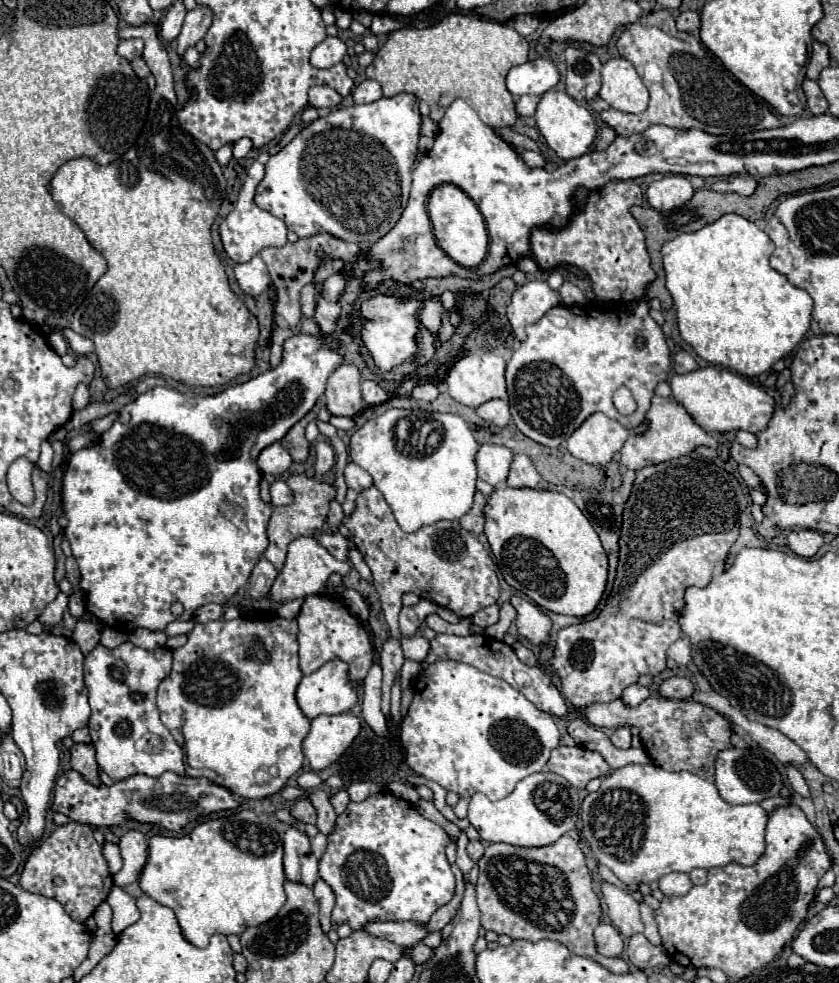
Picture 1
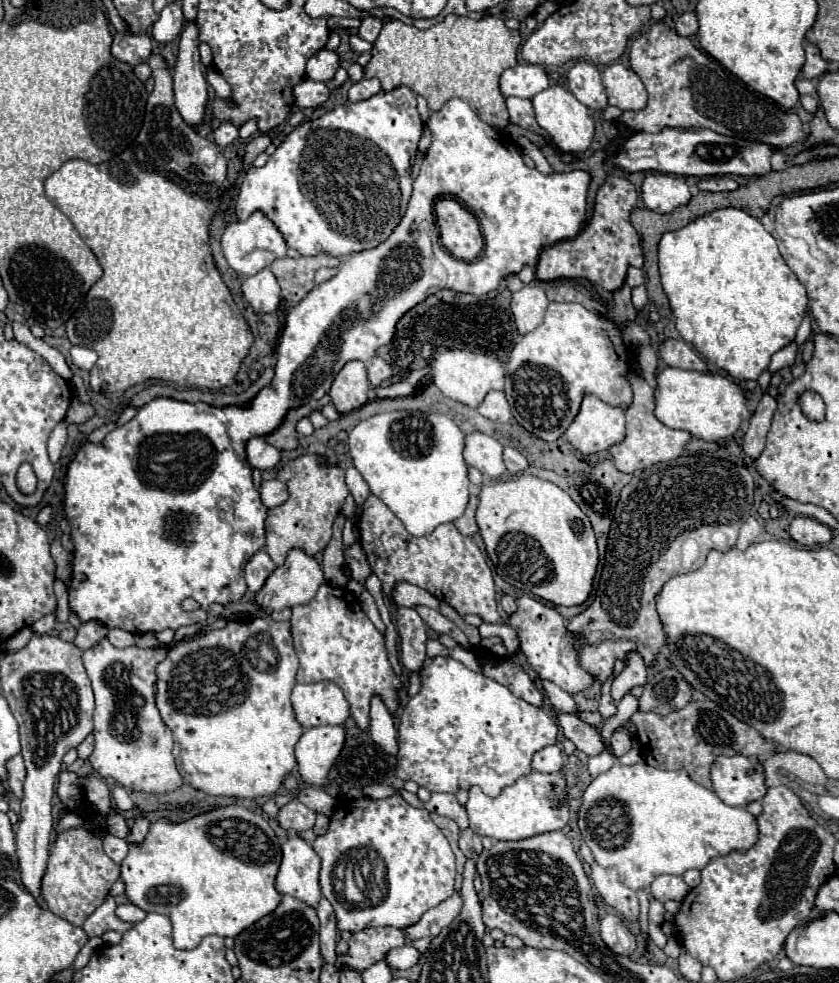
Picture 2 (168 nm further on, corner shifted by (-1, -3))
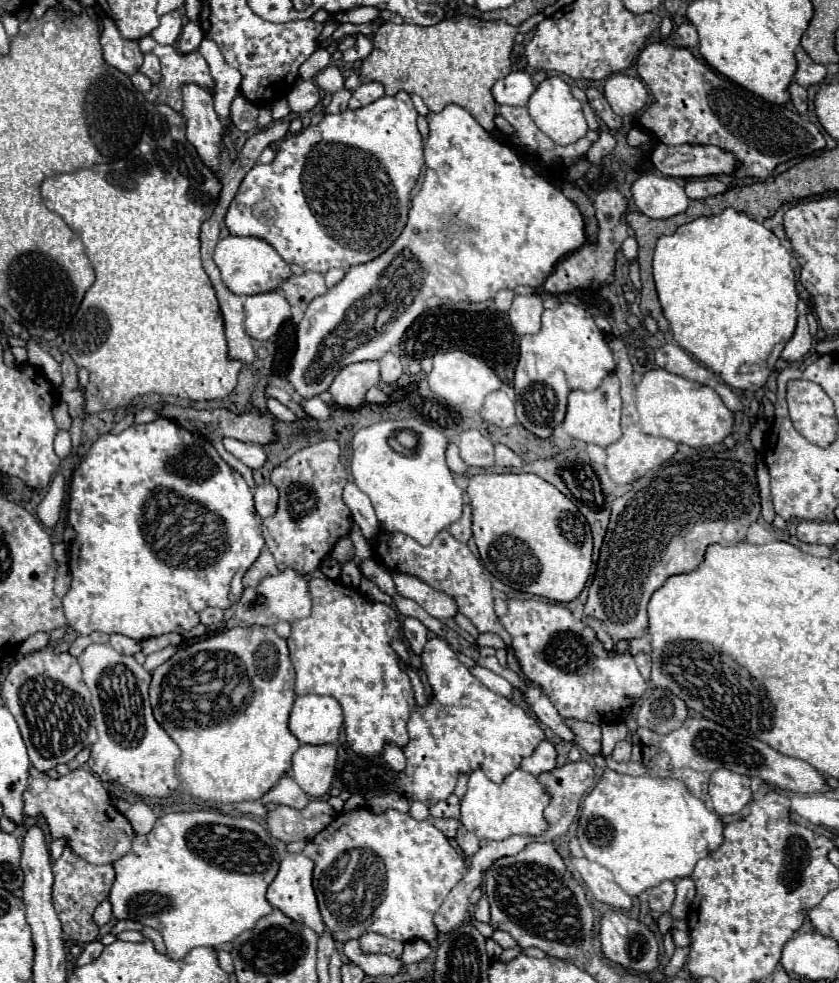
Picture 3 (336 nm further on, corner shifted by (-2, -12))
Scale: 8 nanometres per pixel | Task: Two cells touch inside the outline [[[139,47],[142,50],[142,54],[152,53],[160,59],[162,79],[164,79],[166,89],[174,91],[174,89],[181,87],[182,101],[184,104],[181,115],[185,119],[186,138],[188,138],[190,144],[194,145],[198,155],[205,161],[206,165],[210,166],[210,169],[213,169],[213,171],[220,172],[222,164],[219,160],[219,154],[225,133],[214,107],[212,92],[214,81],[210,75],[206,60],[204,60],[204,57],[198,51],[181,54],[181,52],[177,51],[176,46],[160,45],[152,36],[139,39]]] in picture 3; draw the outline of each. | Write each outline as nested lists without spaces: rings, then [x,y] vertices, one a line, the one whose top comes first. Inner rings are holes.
[[[152,36],[139,39],[142,54],[152,53],[160,59],[162,79],[166,89],[174,91],[185,83],[196,83],[200,87],[213,90],[214,81],[210,75],[208,64],[200,52],[181,54],[176,46],[160,45]]]
[[[185,83],[181,89],[184,104],[181,115],[185,119],[186,138],[206,165],[220,172],[219,154],[225,133],[216,114],[213,92],[196,83]]]

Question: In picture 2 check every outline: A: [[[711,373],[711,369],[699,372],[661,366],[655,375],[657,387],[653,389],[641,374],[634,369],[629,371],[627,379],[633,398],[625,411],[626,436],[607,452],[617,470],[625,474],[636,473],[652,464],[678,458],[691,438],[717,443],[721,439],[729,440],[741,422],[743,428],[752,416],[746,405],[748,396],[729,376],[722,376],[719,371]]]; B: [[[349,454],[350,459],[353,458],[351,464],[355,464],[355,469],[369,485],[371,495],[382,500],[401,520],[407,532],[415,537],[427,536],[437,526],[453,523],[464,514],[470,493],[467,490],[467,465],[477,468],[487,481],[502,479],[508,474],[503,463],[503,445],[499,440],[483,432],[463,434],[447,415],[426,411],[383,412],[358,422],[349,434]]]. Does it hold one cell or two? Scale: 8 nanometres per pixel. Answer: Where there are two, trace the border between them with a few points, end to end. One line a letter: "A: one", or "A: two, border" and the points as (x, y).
A: two, border (654, 389), (652, 394), (654, 400), (652, 413), (668, 427), (683, 429), (692, 437)
B: two, border (465, 434), (462, 458), (468, 464)

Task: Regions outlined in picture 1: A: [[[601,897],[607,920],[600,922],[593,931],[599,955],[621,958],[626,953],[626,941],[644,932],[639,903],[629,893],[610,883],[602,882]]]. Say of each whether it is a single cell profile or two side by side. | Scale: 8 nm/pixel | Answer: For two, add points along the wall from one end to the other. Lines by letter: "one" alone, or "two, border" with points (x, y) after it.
A: two, border (606, 920), (617, 930), (626, 940)

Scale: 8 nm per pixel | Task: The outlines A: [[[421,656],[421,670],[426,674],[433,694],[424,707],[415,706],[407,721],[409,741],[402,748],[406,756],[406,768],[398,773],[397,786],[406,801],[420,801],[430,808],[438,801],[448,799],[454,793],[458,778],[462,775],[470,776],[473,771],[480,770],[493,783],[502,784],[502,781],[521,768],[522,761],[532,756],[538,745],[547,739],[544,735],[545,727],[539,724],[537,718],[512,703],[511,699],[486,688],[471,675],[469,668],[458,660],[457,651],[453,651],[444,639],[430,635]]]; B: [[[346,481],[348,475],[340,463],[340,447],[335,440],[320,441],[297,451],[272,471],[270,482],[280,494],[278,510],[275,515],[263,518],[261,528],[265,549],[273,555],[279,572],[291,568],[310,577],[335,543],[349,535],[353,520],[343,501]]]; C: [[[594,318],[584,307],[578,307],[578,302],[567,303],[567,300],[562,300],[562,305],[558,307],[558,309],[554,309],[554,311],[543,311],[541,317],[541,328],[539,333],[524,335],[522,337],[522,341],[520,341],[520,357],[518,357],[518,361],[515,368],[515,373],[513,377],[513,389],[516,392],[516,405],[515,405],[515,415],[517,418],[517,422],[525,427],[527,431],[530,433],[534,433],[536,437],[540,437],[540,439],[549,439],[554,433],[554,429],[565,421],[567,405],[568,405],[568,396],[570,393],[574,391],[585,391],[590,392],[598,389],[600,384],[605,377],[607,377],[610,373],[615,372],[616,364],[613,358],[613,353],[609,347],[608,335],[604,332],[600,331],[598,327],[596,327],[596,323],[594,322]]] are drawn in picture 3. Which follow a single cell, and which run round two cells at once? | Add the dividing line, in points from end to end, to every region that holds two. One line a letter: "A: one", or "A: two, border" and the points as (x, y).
A: one
B: one
C: one

